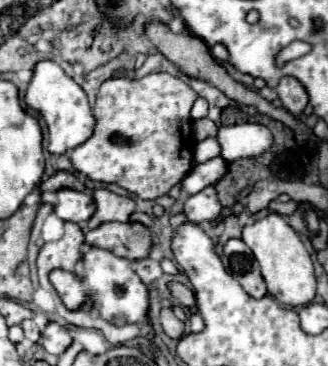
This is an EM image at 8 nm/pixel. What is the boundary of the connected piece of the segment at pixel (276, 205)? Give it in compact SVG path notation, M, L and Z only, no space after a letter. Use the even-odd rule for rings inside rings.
M273 200L271 204L269 204L269 210L271 212L277 212L277 214L293 214L297 208L301 208L301 204L299 202L279 202L279 200Z

